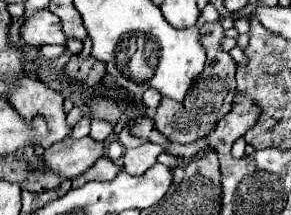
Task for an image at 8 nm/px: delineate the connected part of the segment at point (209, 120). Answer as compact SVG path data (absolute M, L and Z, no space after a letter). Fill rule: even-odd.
M204 23L200 25L200 45L206 51L206 67L198 75L198 79L192 83L192 87L186 93L186 99L182 103L176 103L172 99L162 99L162 103L156 109L156 129L164 133L174 143L192 143L204 135L210 135L216 129L216 121L224 117L232 109L234 99L234 73L236 73L236 61L226 53L218 49L218 39L224 35L224 29L220 23Z

